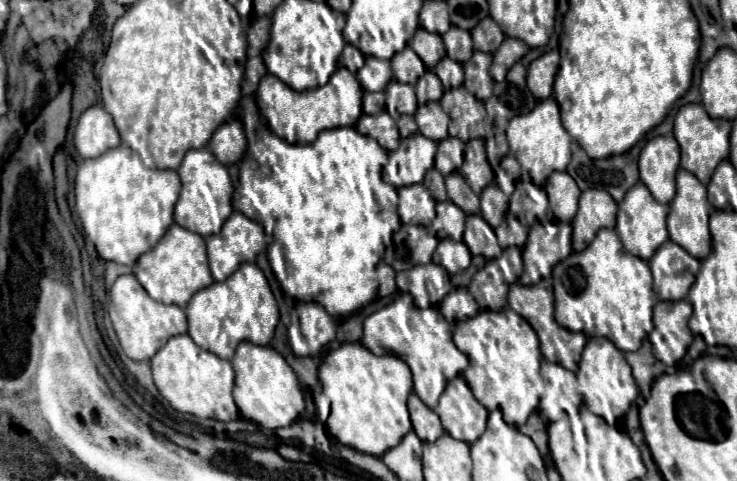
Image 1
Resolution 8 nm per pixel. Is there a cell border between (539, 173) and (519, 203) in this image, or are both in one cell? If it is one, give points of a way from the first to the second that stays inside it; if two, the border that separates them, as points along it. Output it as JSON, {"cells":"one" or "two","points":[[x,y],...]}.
{"cells":"two","points":[[515,187],[518,182],[526,181],[531,182],[534,185],[538,185],[538,187],[544,188]]}

